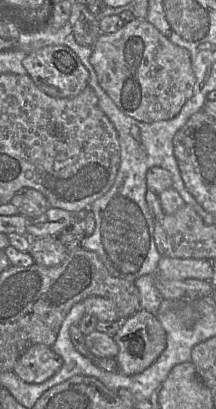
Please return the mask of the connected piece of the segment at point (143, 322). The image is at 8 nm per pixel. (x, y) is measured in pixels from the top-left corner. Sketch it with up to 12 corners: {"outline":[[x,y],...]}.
{"outline":[[142,308],[112,337],[118,372],[141,373],[166,348],[166,333]]}

